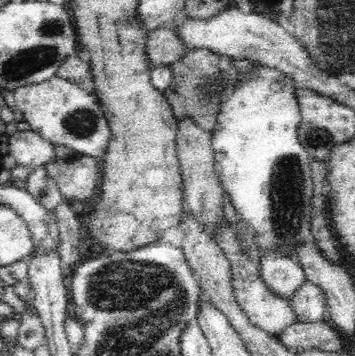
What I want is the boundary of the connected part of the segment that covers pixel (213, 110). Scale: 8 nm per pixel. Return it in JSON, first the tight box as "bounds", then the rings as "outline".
{"bounds":[165,48,232,131],"outline":[[[191,48],[183,58],[170,65],[175,73],[175,84],[169,85],[169,90],[165,94],[167,94],[167,100],[174,110],[175,117],[178,121],[189,117],[194,118],[200,127],[212,131],[217,126],[217,116],[219,116],[221,103],[232,93],[227,89],[222,93],[207,89],[203,92],[202,90],[203,86],[227,76],[225,68],[221,68],[221,55],[207,48]]]}

